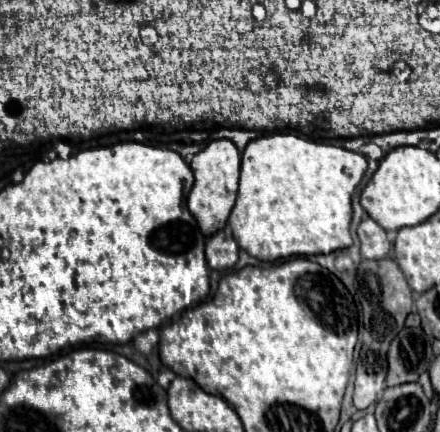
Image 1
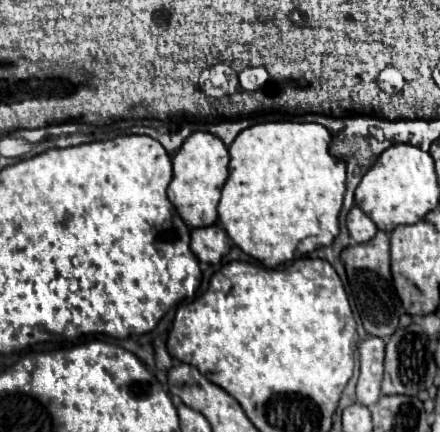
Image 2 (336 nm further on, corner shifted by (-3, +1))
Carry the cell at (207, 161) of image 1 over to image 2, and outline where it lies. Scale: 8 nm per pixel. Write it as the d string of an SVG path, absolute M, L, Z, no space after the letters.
M196 131L172 157L172 181L168 185L168 199L188 227L208 227L216 223L218 201L222 185L228 179L228 149L212 133Z

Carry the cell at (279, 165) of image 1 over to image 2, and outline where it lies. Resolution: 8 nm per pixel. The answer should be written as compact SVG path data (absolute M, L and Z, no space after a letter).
M268 121L256 123L236 135L230 145L230 175L218 203L218 219L228 237L264 267L300 259L318 247L330 245L338 235L338 213L346 191L346 163L328 153L332 135L318 123Z

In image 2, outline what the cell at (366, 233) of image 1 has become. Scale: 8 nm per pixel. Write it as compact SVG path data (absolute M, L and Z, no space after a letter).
M352 207L348 211L348 217L346 217L346 225L348 225L348 231L350 231L350 237L356 241L356 243L366 243L368 239L372 239L372 235L376 235L376 225L372 223L372 219L368 219L360 207Z

